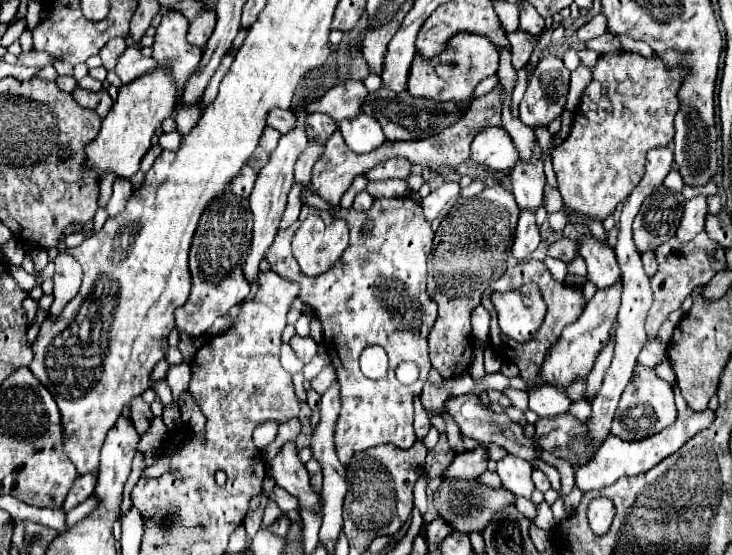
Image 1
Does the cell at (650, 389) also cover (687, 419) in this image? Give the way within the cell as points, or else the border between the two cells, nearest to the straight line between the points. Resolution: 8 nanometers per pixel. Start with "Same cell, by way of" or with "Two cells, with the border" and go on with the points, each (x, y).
Two cells, with the border (611, 433), (625, 441), (643, 440), (648, 438), (648, 436), (659, 434), (668, 426), (673, 425), (677, 418), (673, 385)

